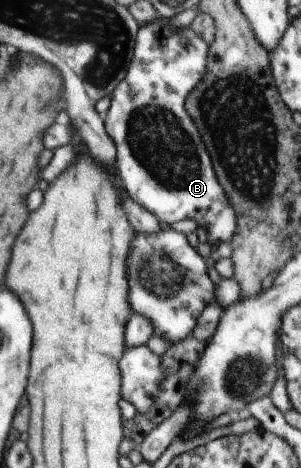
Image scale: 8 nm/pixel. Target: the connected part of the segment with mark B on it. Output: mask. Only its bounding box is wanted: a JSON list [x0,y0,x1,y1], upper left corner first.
[105,17,237,244]

